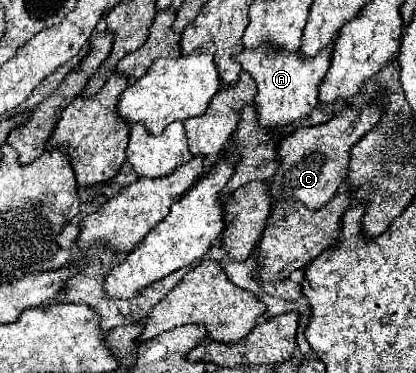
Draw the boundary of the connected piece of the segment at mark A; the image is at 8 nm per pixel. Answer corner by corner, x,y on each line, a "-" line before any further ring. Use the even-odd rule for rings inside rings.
262,43
262,47
244,49
236,61
242,65
244,71
252,75
258,87
256,105
258,105
258,123
262,127
274,129
274,127
286,127
300,117
306,117
318,103
318,87
328,73
330,59
332,59
334,47
324,47
318,51
314,59
302,59
298,51
282,51
270,43

